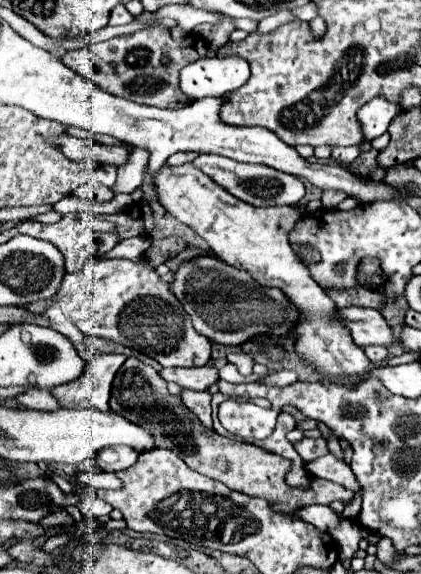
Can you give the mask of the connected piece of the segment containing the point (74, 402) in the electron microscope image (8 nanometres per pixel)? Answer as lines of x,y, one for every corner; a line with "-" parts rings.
84,350
82,358
86,368
82,376
68,384
60,384
60,388
52,388
52,396
64,408
78,408
78,404
88,402
100,410
108,410
110,386
118,368
126,362
126,354
106,354
100,350

